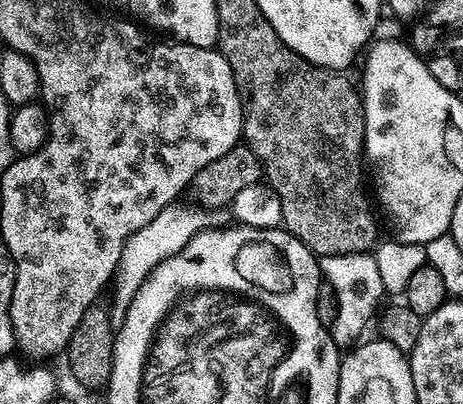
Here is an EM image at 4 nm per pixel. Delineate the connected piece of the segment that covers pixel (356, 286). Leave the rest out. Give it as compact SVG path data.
M367 251L321 258L320 268L325 284L330 285L332 291L336 291L338 310L336 319L328 328L331 339L339 347L353 346L363 336L361 333L365 331L366 324L374 317L378 299L384 295L379 268L374 256L373 252Z

